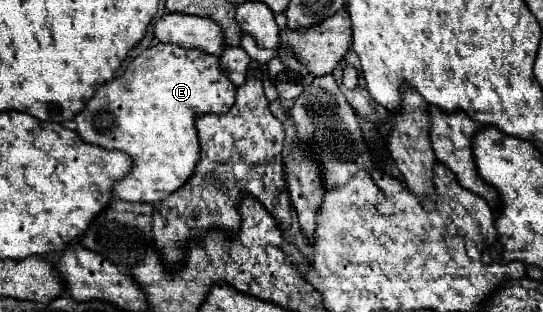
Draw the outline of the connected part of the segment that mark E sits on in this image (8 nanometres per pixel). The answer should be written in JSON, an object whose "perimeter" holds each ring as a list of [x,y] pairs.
{"perimeter":[[[156,43],[154,47],[142,51],[124,71],[112,81],[99,87],[95,96],[98,97],[98,107],[86,107],[80,115],[76,115],[78,129],[76,133],[100,147],[116,147],[132,157],[132,169],[122,179],[118,179],[112,187],[112,195],[122,201],[138,201],[138,203],[158,203],[172,191],[176,191],[188,175],[192,175],[194,165],[200,157],[198,137],[194,119],[200,113],[224,113],[228,105],[234,101],[236,87],[222,75],[220,63],[216,55],[208,55],[198,49],[182,49],[172,43]]]}

